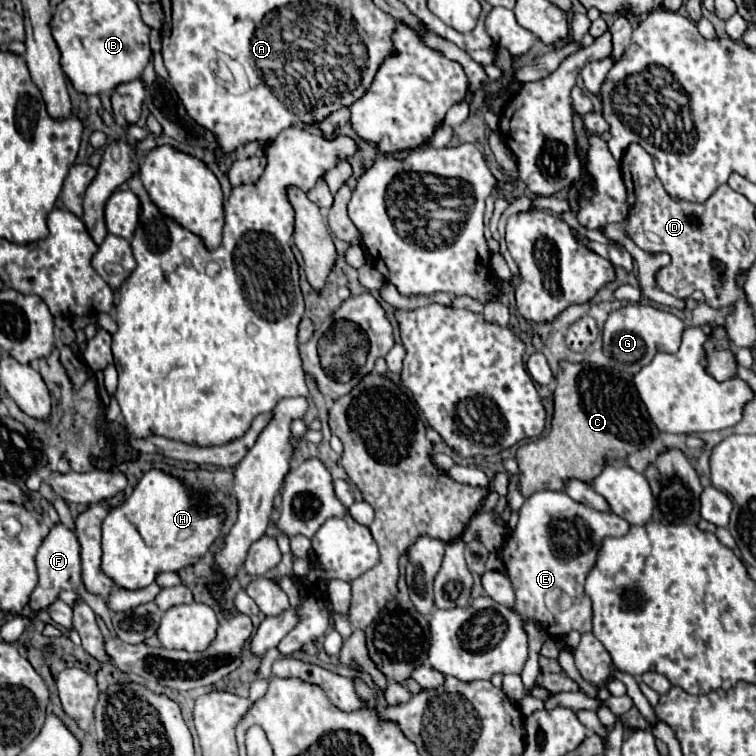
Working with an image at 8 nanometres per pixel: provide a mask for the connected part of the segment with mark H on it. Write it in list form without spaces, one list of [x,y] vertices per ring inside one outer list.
[[[150,470],[124,504],[112,508],[104,518],[100,568],[112,578],[116,588],[146,588],[160,572],[178,572],[184,566],[194,564],[218,538],[222,520],[220,508],[206,512],[180,480],[160,470]]]

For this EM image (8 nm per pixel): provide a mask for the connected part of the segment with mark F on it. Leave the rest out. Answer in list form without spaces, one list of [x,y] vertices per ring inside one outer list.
[[[58,524],[50,530],[48,538],[42,542],[38,556],[36,556],[36,566],[38,566],[38,586],[30,596],[30,610],[34,614],[46,610],[62,590],[78,590],[82,584],[82,568],[80,568],[80,544],[74,532],[70,532],[64,524]]]

